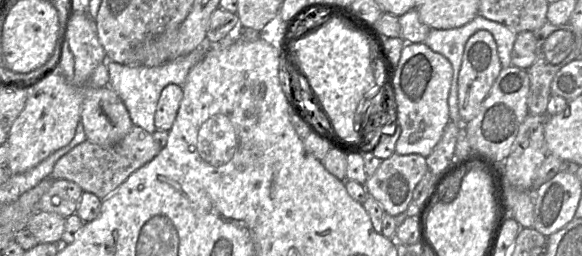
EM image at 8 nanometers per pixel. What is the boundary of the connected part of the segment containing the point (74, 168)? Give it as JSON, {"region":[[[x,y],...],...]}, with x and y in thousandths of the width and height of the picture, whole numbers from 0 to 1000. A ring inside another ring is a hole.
{"region":[[[230,488],[208,551],[189,574],[170,570],[149,543],[139,555],[96,633],[86,691],[120,703],[175,781],[198,750],[223,680],[258,633],[277,582],[258,520]]]}

